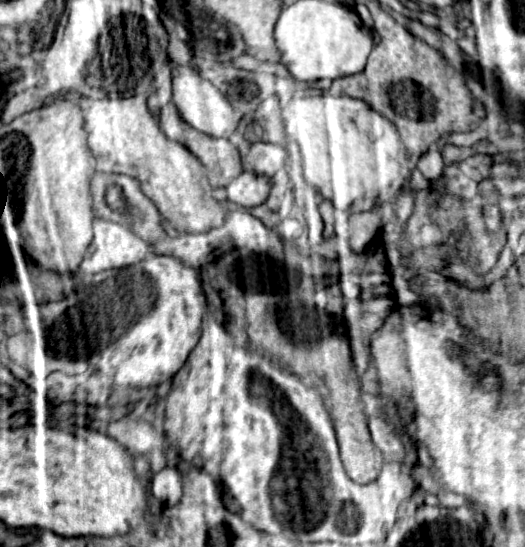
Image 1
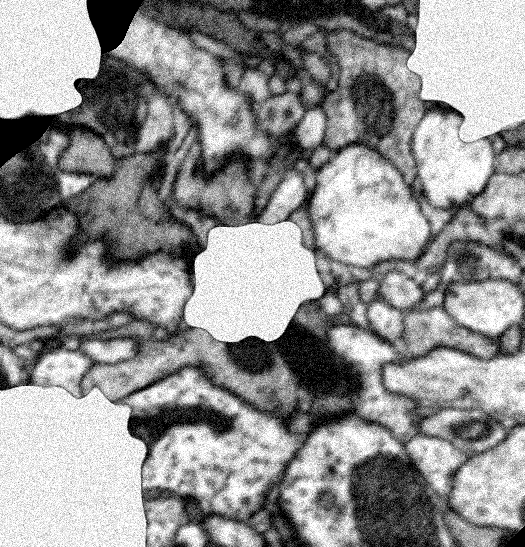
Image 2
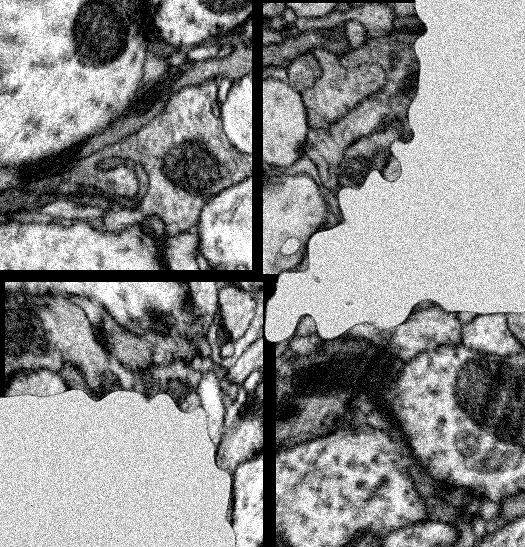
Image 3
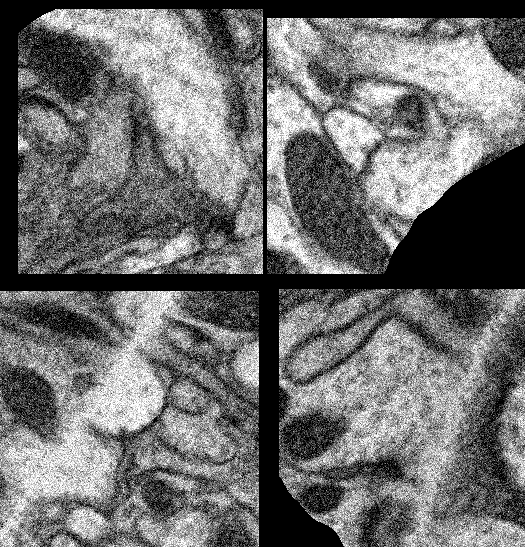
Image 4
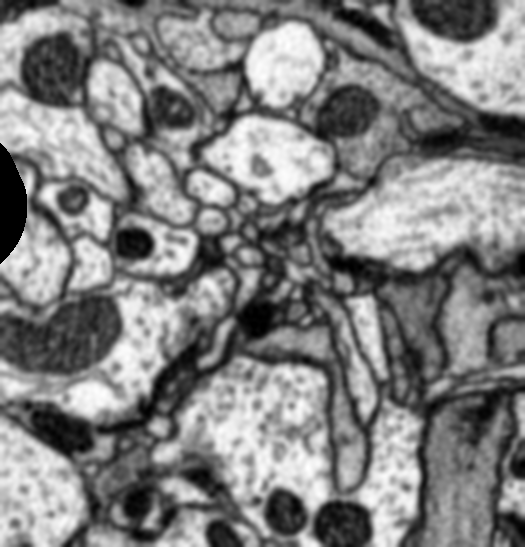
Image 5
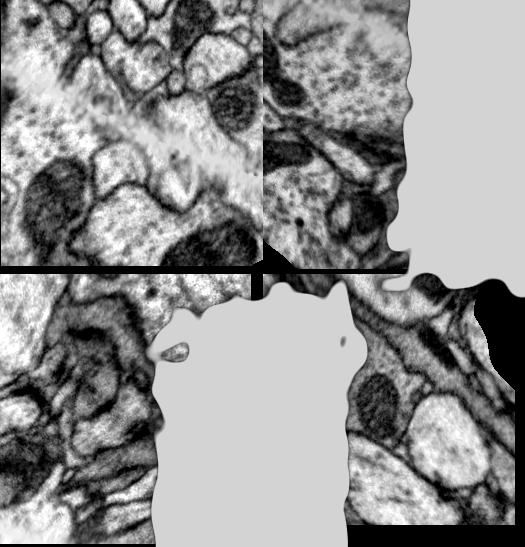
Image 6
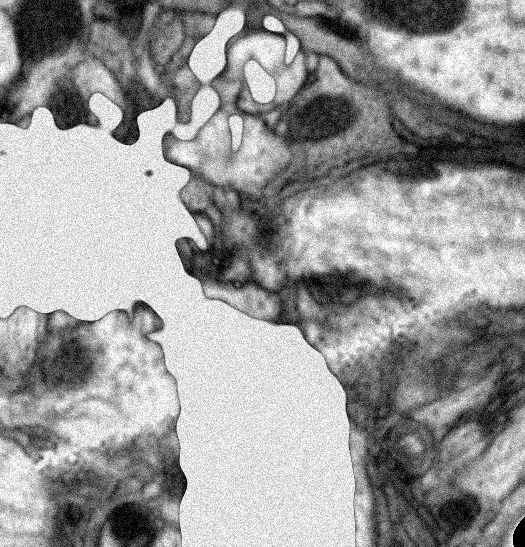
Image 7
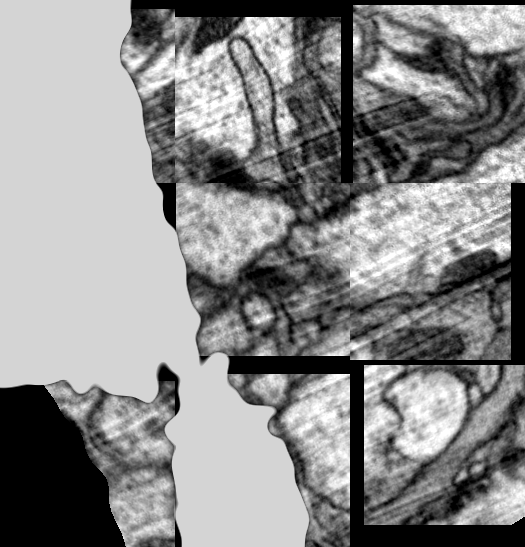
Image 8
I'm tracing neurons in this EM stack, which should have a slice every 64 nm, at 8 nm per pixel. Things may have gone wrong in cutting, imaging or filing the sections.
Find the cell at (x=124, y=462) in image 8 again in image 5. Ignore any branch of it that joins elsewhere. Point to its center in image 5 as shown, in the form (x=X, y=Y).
(x=77, y=208)

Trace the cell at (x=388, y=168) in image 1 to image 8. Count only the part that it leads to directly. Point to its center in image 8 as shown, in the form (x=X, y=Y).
(x=327, y=418)

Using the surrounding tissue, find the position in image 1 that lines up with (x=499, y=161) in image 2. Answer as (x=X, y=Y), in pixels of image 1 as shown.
(x=285, y=0)

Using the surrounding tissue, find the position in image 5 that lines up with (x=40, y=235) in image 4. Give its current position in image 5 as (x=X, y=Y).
(x=449, y=408)

